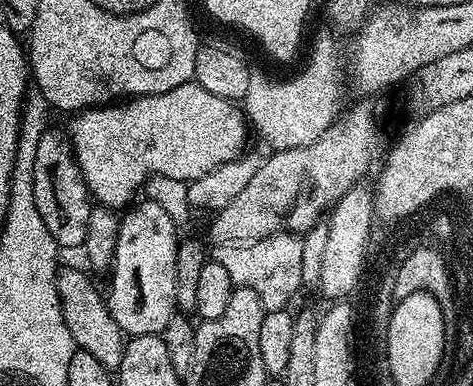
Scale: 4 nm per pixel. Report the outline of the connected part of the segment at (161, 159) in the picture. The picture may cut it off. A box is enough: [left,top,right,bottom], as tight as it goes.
[67,80,247,208]

